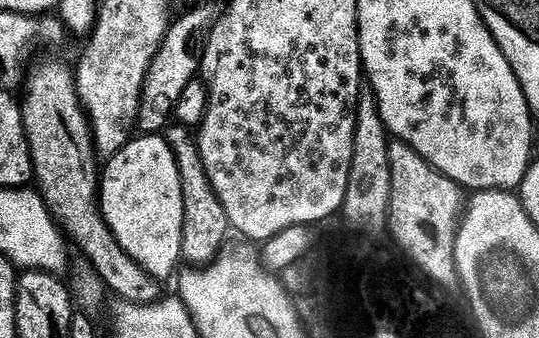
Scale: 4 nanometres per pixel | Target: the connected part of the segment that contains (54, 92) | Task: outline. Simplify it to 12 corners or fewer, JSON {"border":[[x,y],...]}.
{"border":[[41,63],[21,116],[39,194],[123,303],[162,284],[101,216],[74,72]]}

